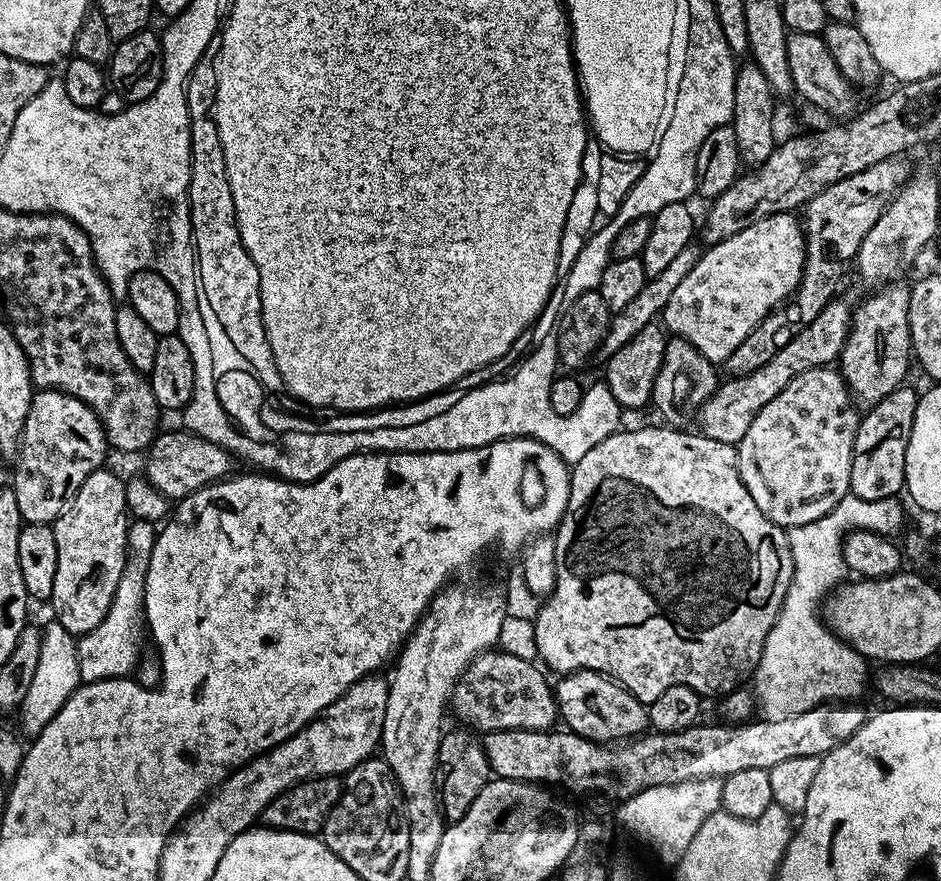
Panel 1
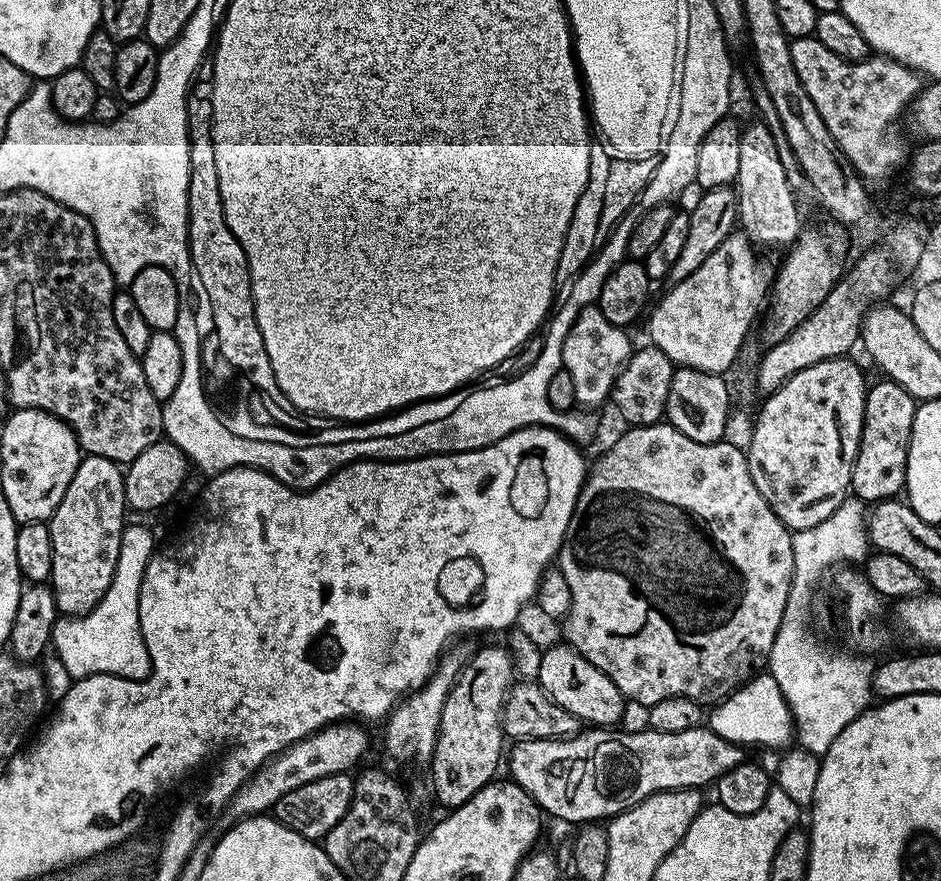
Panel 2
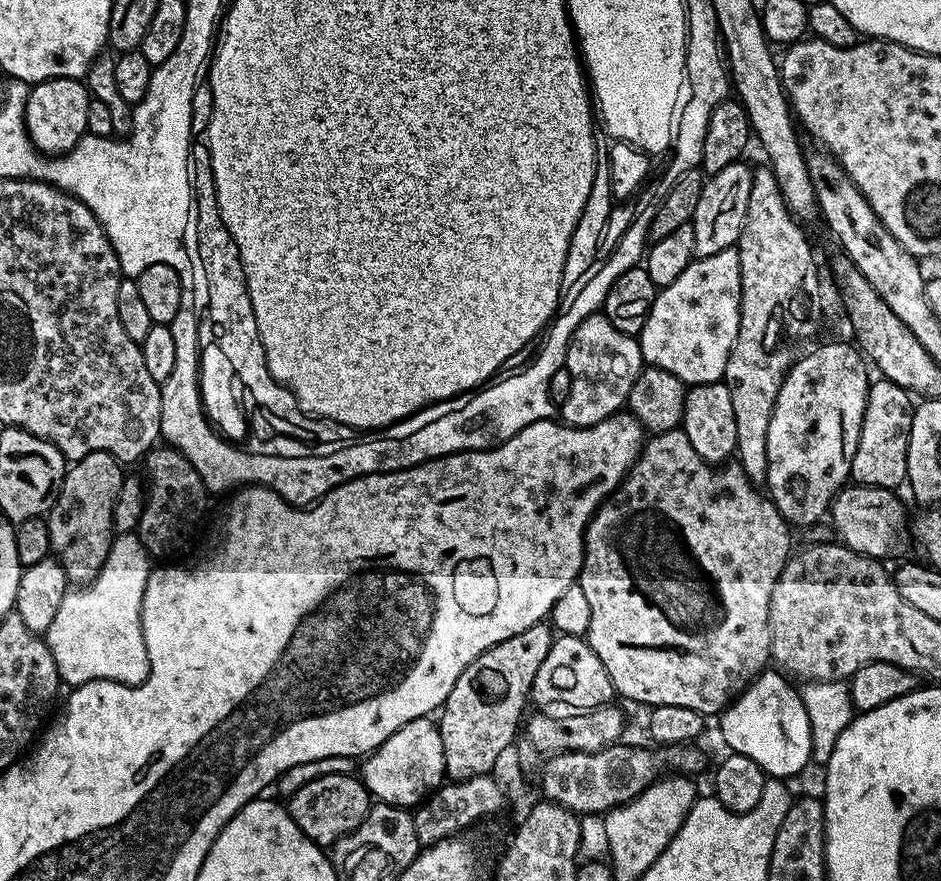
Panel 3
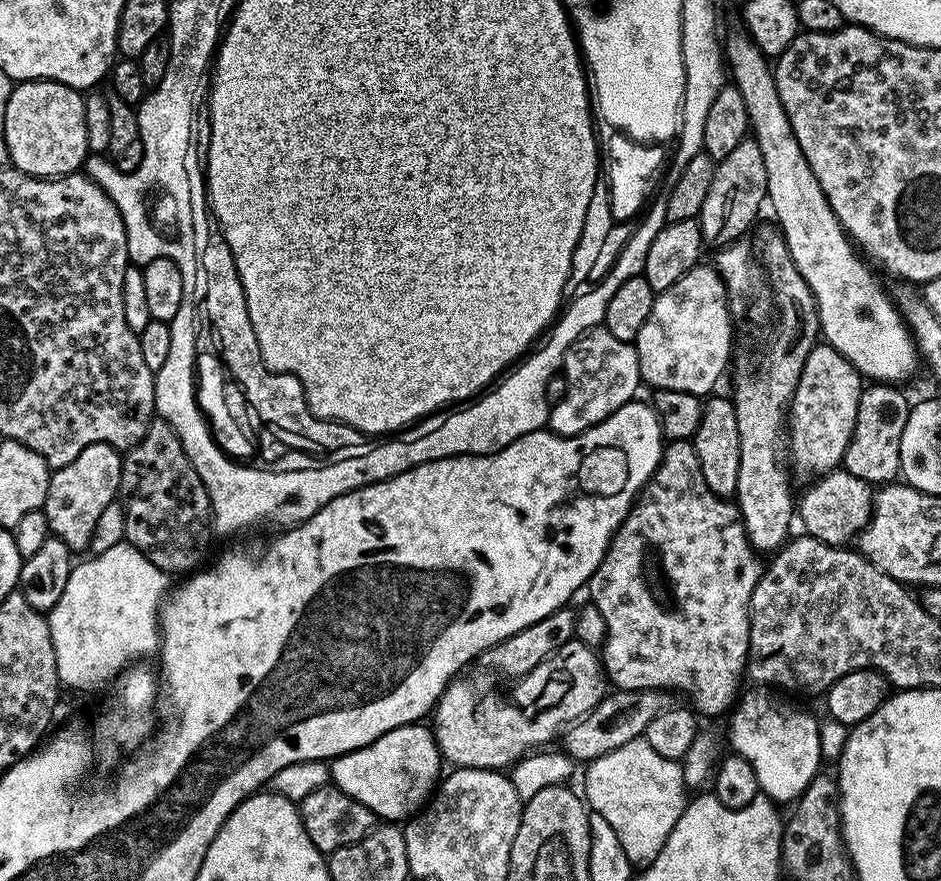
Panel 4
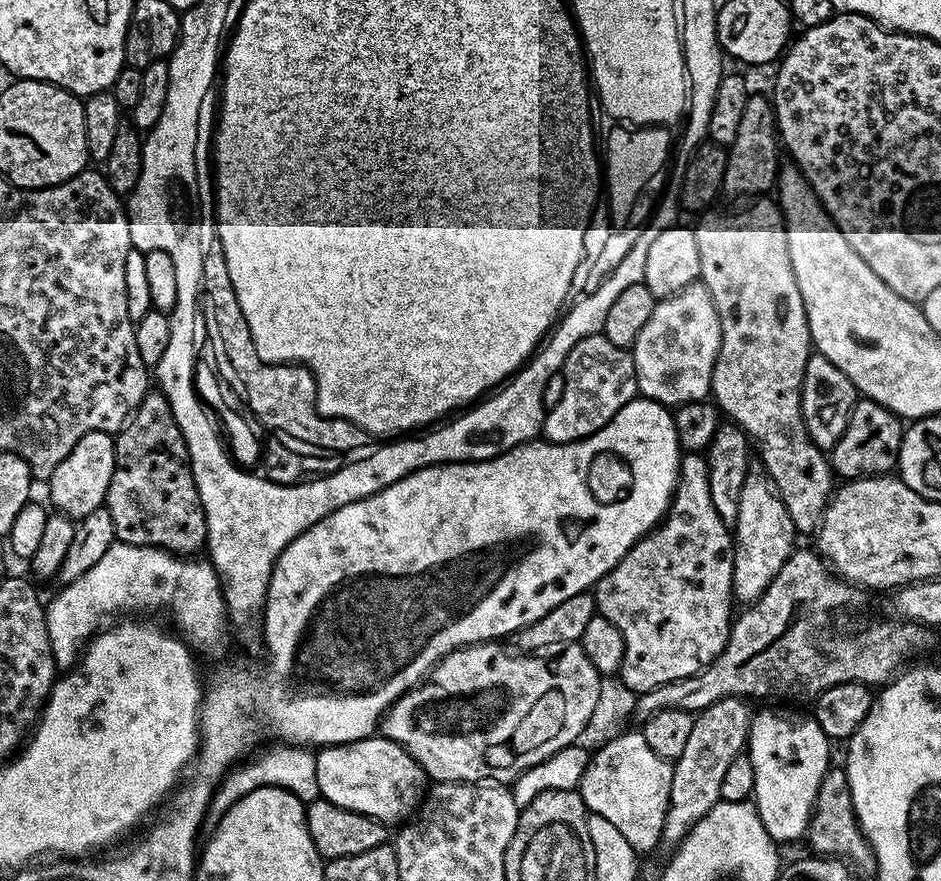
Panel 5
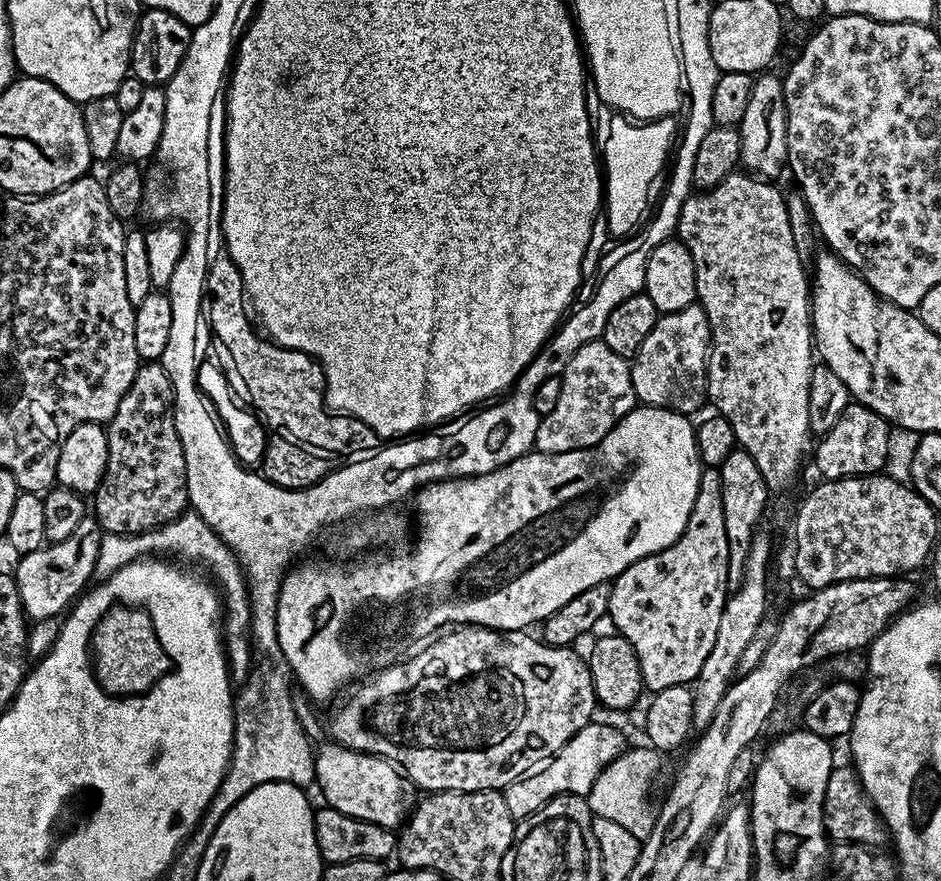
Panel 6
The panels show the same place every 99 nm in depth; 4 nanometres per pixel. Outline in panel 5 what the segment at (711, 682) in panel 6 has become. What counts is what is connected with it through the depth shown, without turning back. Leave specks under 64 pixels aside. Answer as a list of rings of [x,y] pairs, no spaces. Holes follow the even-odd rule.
[[[749,471],[746,482],[742,482],[742,494],[738,498],[738,518],[734,525],[732,545],[732,594],[739,603],[741,600],[741,605],[751,604],[764,593],[766,586],[770,586],[770,582],[774,582],[774,574],[782,570],[782,566],[791,558],[797,547],[796,539],[798,539],[798,533],[794,522],[790,522],[790,514],[786,514],[786,506],[773,488],[772,481],[763,471]]]

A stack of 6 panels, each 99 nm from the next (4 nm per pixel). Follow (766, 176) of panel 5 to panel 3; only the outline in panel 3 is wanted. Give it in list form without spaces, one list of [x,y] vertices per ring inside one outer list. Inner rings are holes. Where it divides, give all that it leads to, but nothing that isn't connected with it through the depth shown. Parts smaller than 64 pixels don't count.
[[[744,162],[726,166],[726,170],[718,170],[718,174],[708,176],[704,189],[698,198],[698,206],[692,215],[694,226],[694,257],[718,254],[718,250],[733,247],[742,234],[742,226],[746,222],[746,205],[750,203],[750,186],[753,169],[747,168]]]

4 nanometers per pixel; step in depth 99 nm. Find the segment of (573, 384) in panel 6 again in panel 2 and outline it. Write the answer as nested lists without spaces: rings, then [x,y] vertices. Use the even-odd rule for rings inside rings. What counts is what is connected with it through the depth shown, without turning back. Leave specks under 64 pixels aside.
[[[598,306],[584,308],[575,313],[570,330],[562,346],[562,367],[574,381],[576,404],[588,410],[595,410],[600,403],[612,395],[612,387],[624,364],[634,351],[634,344],[628,341],[628,332],[611,324]]]

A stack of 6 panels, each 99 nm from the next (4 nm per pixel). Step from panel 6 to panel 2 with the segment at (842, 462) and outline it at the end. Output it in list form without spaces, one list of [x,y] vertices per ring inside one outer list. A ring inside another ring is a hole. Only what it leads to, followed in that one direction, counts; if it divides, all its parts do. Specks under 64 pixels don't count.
[[[880,378],[864,397],[864,429],[860,449],[852,467],[851,495],[865,502],[890,500],[901,495],[906,478],[908,443],[916,417],[918,401],[895,381]]]

